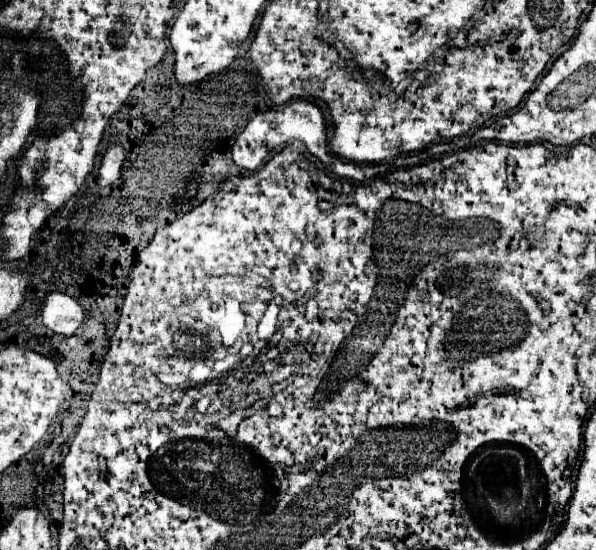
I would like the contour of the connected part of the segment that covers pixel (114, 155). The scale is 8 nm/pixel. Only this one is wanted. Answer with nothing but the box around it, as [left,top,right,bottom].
[96,144,124,188]

